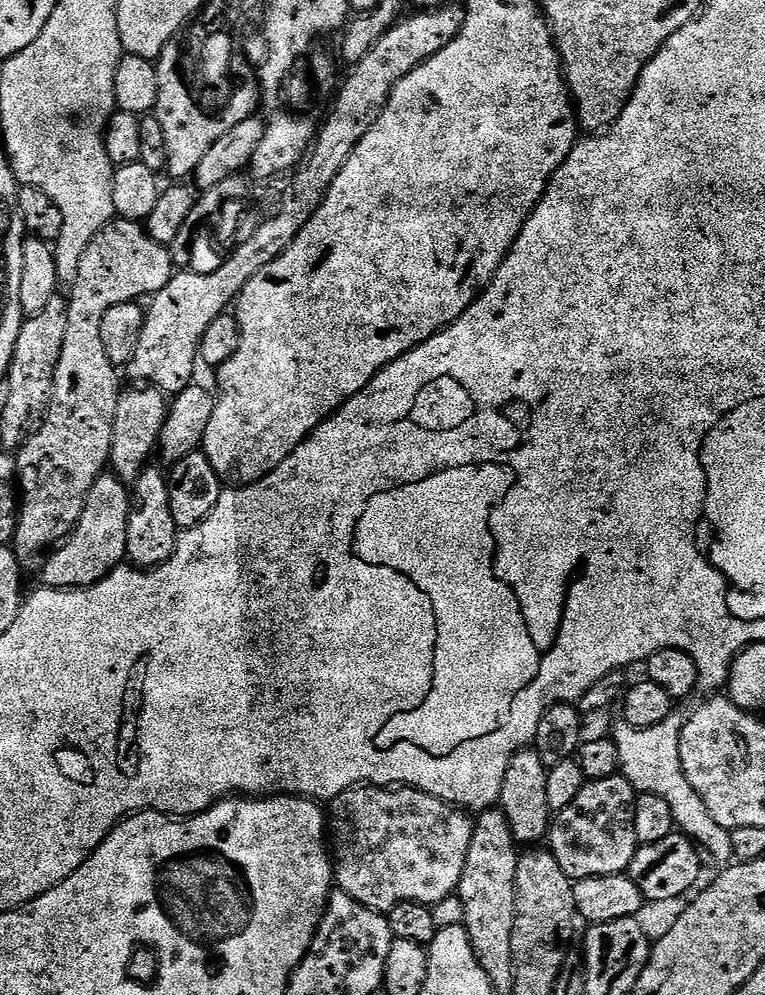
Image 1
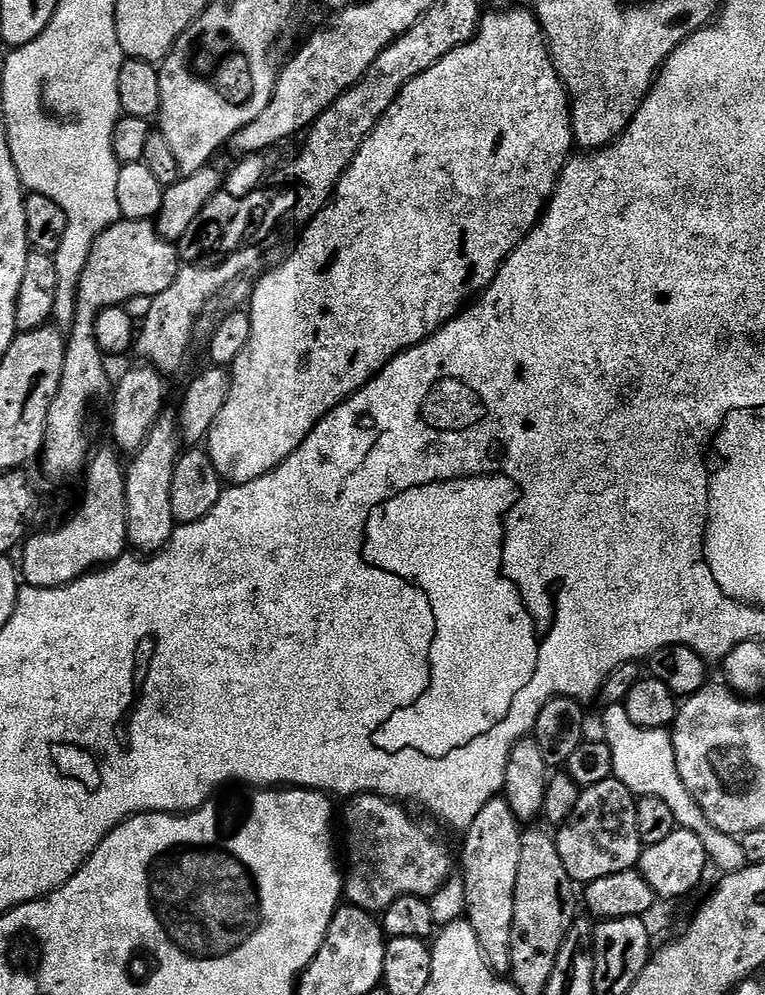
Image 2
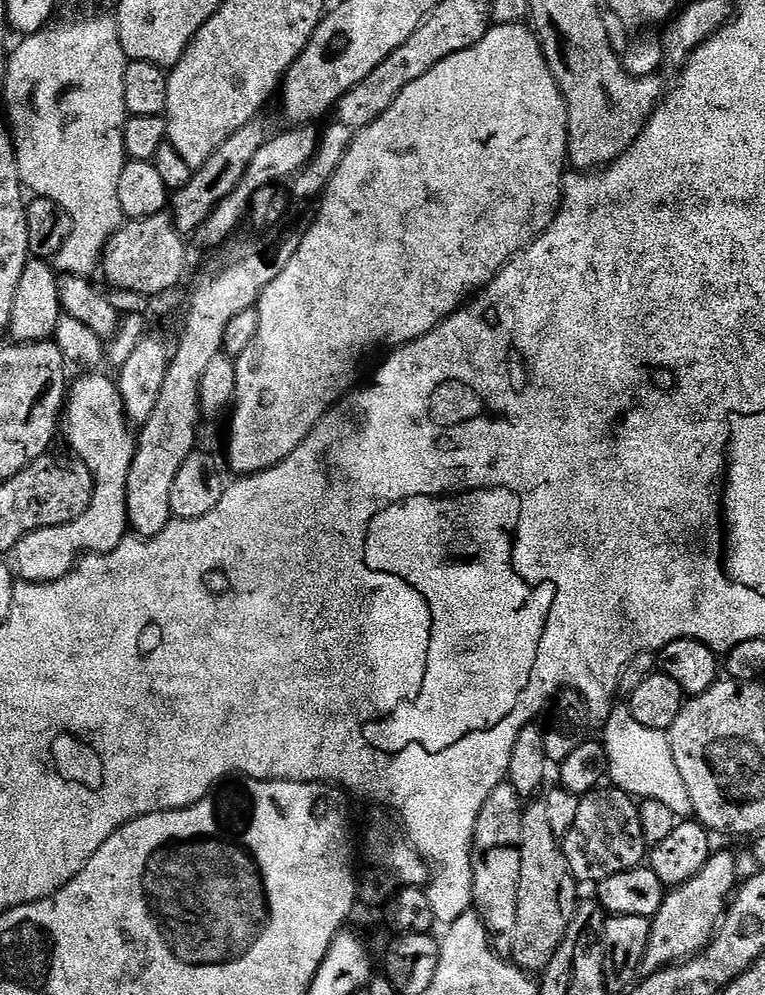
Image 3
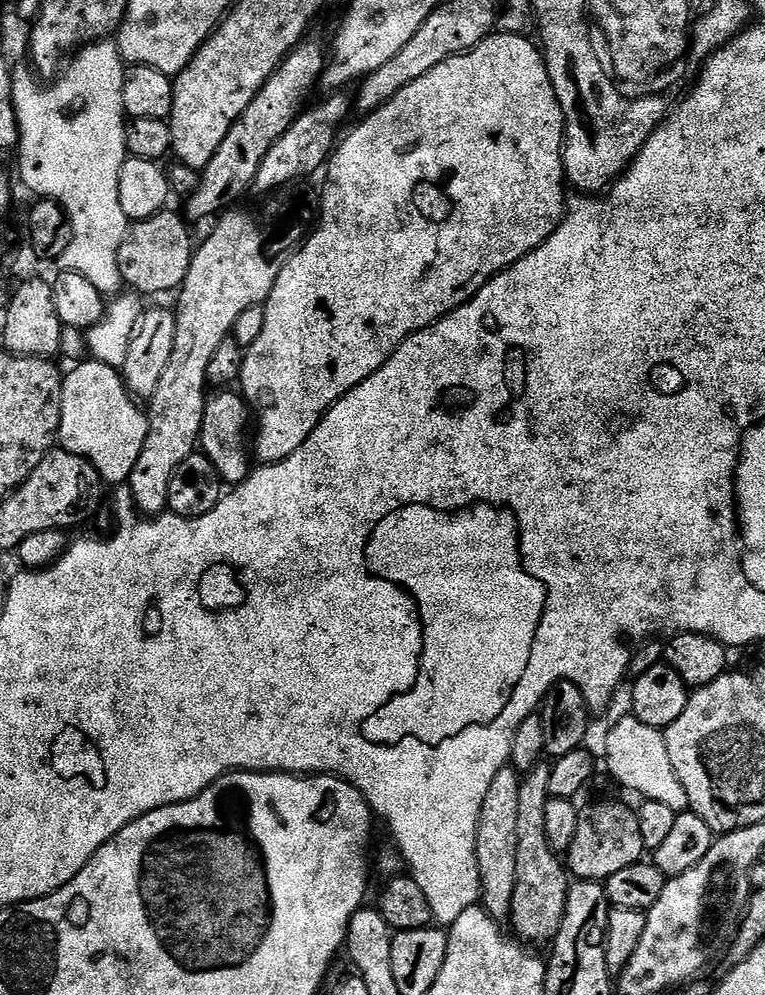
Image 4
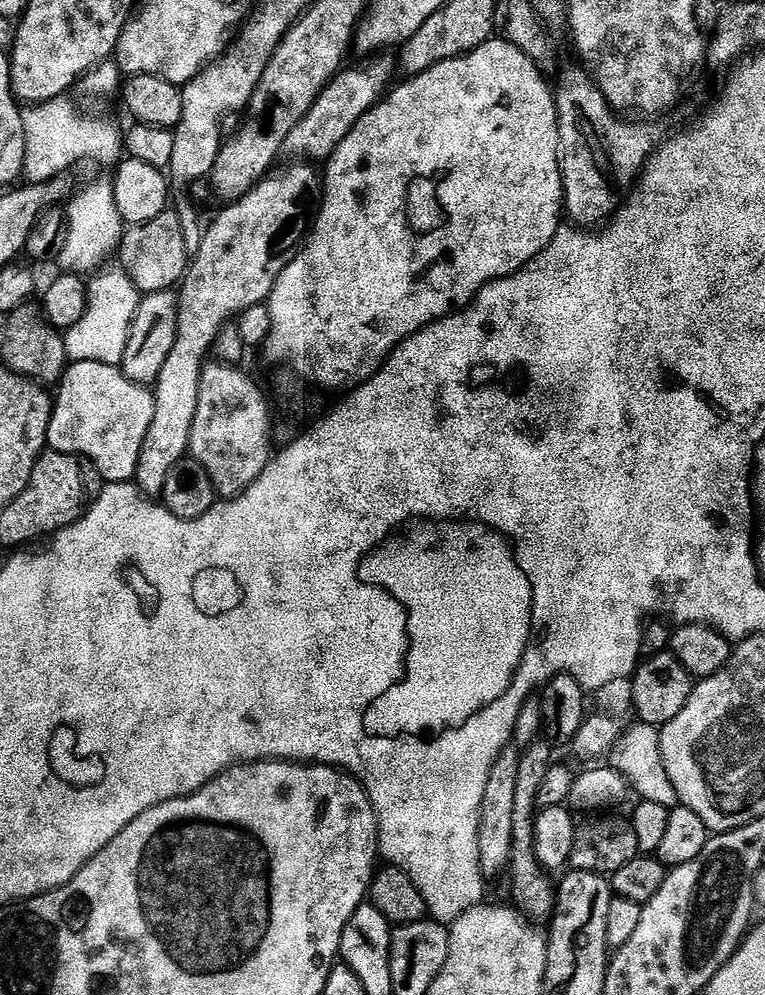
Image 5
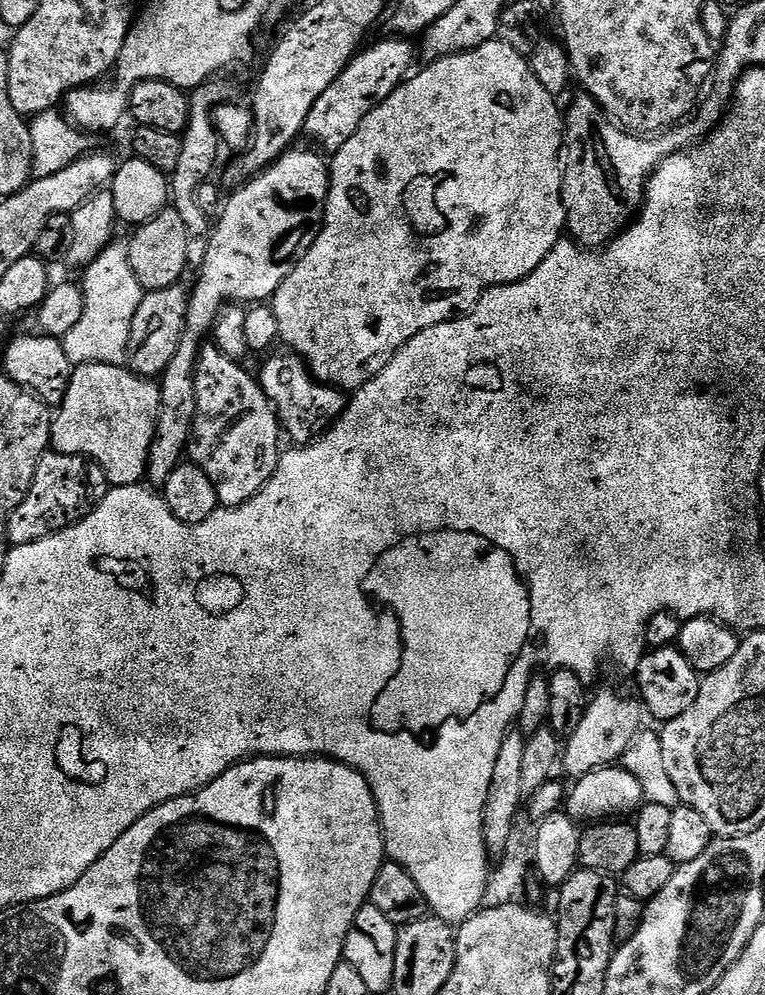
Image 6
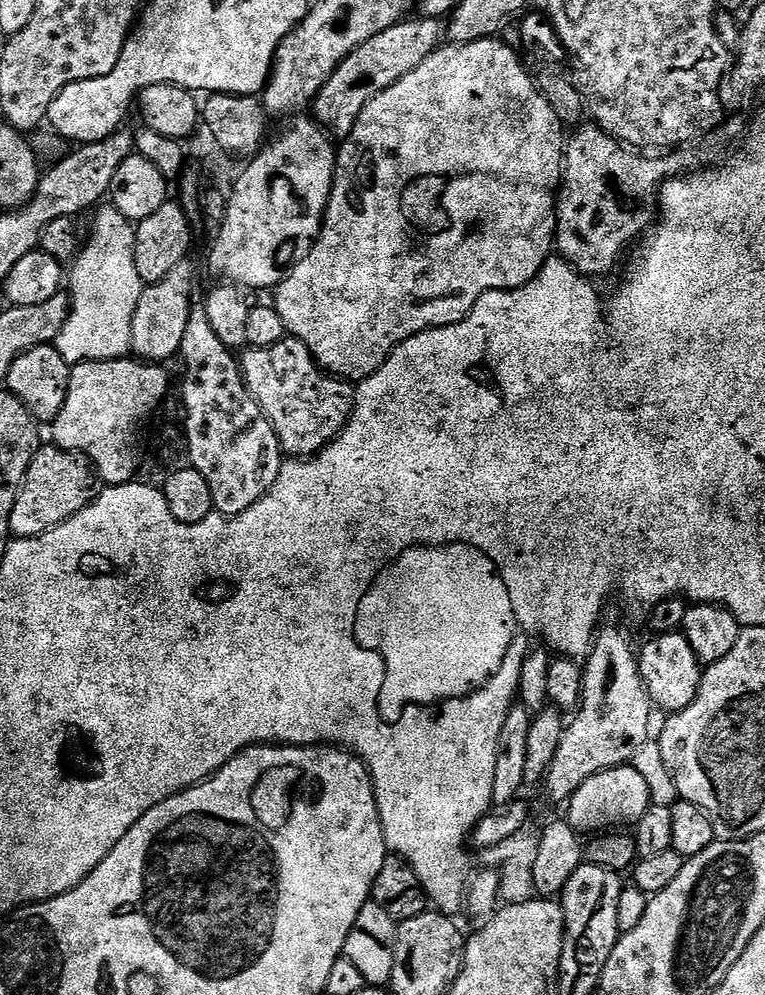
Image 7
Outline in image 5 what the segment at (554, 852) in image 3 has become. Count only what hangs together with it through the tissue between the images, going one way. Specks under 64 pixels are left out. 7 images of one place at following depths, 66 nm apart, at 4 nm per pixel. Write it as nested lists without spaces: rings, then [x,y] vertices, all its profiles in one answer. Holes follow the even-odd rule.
[[[547,742],[534,743],[529,749],[523,751],[518,766],[518,787],[514,793],[514,838],[512,839],[512,863],[510,865],[513,900],[511,903],[532,922],[544,919],[547,921],[556,910],[557,885],[553,877],[544,871],[534,847],[539,788],[554,763],[552,752],[554,752],[553,745]]]

